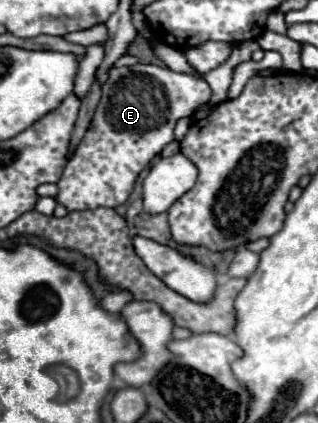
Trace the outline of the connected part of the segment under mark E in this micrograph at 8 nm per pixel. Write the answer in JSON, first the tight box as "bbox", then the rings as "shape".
{"bbox":[56,64,210,210],"shape":[[[134,64],[128,68],[112,68],[108,82],[102,86],[102,100],[96,108],[92,124],[84,134],[78,150],[68,160],[62,178],[58,180],[58,198],[56,202],[64,204],[68,210],[94,210],[100,206],[116,208],[128,200],[132,194],[134,182],[144,166],[150,166],[152,158],[162,152],[162,148],[174,140],[174,124],[182,116],[192,116],[198,104],[210,100],[210,86],[194,76],[178,74],[168,68]]]}

